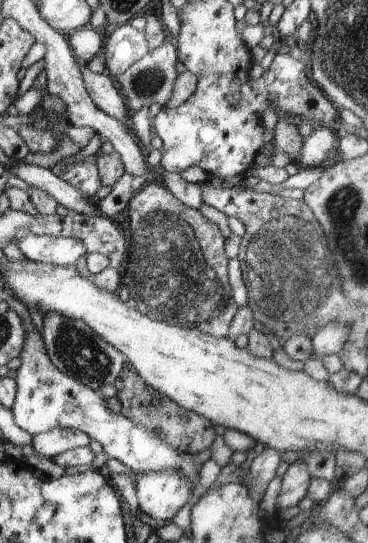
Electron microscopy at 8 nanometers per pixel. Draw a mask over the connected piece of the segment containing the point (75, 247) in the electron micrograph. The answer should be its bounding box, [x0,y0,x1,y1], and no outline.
[17,232,88,268]

